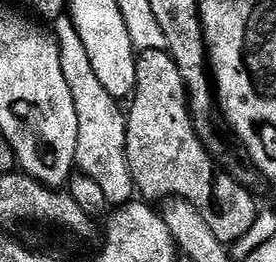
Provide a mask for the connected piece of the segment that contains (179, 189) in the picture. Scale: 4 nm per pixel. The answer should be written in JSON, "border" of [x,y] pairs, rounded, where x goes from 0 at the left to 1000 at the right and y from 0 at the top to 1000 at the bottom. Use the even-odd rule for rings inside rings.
{"border":[[[525,187],[493,214],[496,317],[460,435],[460,603],[507,756],[536,771],[652,752],[685,771],[812,927],[848,927],[928,870],[938,798],[909,737],[822,660],[779,664],[768,588],[707,511],[678,416],[678,336],[601,187]]]}

